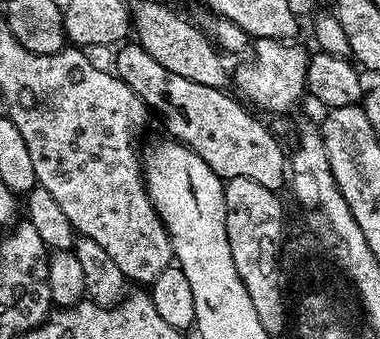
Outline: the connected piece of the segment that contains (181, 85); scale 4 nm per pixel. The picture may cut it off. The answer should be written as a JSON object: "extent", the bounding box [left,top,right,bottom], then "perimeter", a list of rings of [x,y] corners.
{"extent":[113,42,289,193],"perimeter":[[[138,42],[124,43],[119,50],[113,65],[115,75],[142,98],[152,113],[160,112],[171,131],[168,133],[180,144],[192,148],[220,178],[224,181],[238,176],[249,178],[261,182],[261,186],[274,193],[280,191],[282,184],[284,187],[289,176],[289,156],[279,145],[280,137],[267,124],[263,125],[254,116],[256,113],[244,107],[230,91],[203,86],[165,70]]]}

